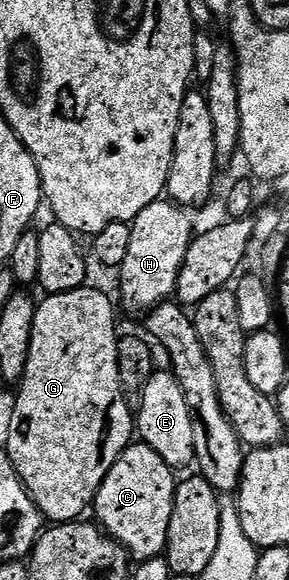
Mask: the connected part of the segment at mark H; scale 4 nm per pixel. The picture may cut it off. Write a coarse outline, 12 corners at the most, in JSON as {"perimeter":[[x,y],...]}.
{"perimeter":[[154,201],[131,221],[120,296],[173,299],[194,239],[189,209]]}

